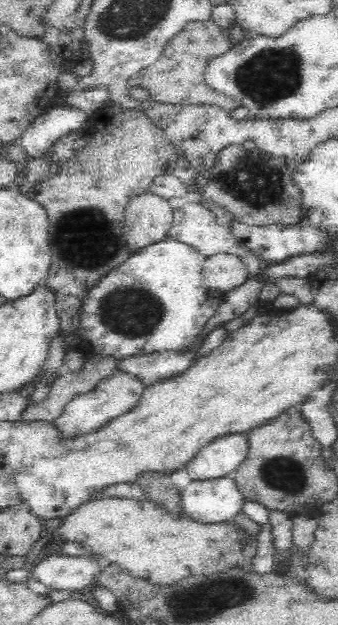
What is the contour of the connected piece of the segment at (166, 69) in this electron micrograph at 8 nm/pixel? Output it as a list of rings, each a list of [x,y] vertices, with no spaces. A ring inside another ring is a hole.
[[[212,19],[189,22],[163,46],[160,58],[156,62],[139,70],[136,74],[141,80],[139,88],[146,91],[152,101],[187,105],[212,103],[233,112],[242,106],[241,100],[210,89],[202,78],[202,71],[210,59],[224,54],[231,46],[232,38],[228,28],[217,25]]]

